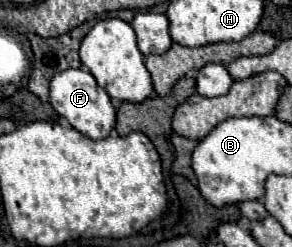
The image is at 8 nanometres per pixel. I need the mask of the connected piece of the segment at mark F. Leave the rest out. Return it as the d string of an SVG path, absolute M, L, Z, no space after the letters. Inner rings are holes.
M65 69L55 73L49 83L49 103L53 109L71 123L79 133L87 135L89 139L103 139L115 127L115 109L111 105L109 95L97 85L95 77L83 69Z

